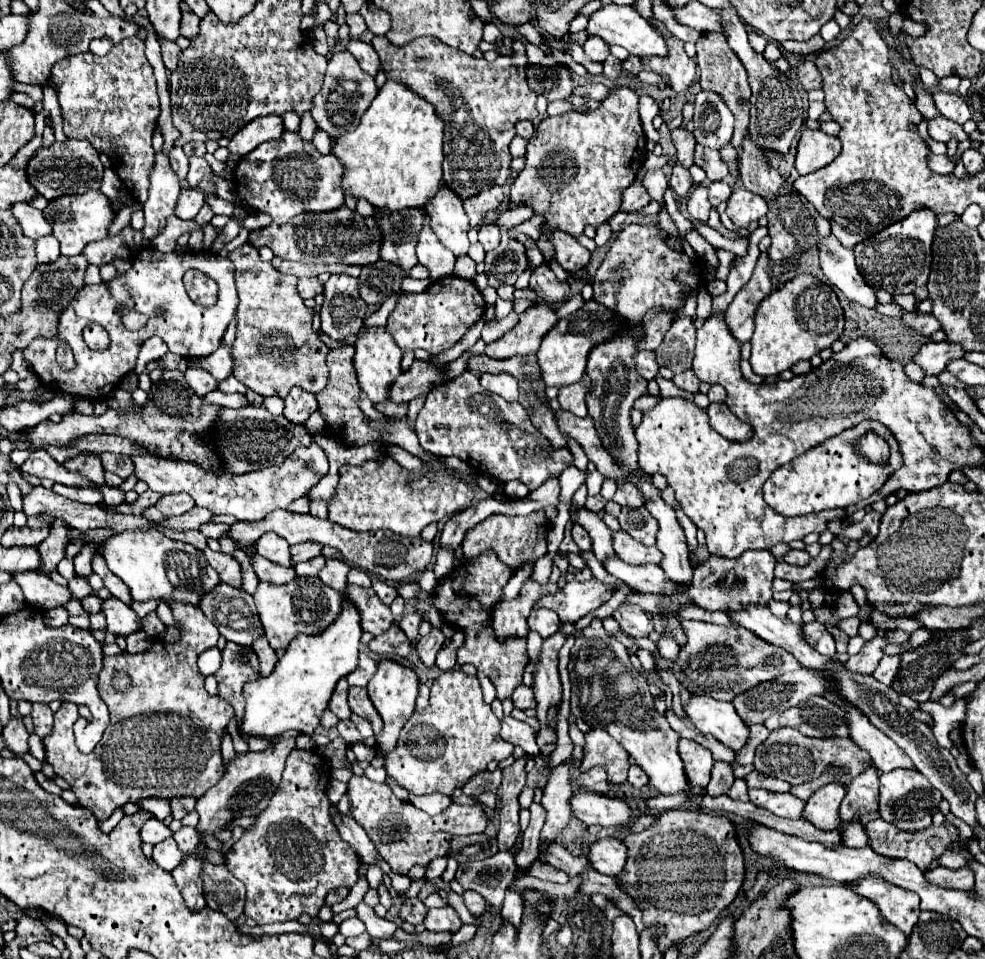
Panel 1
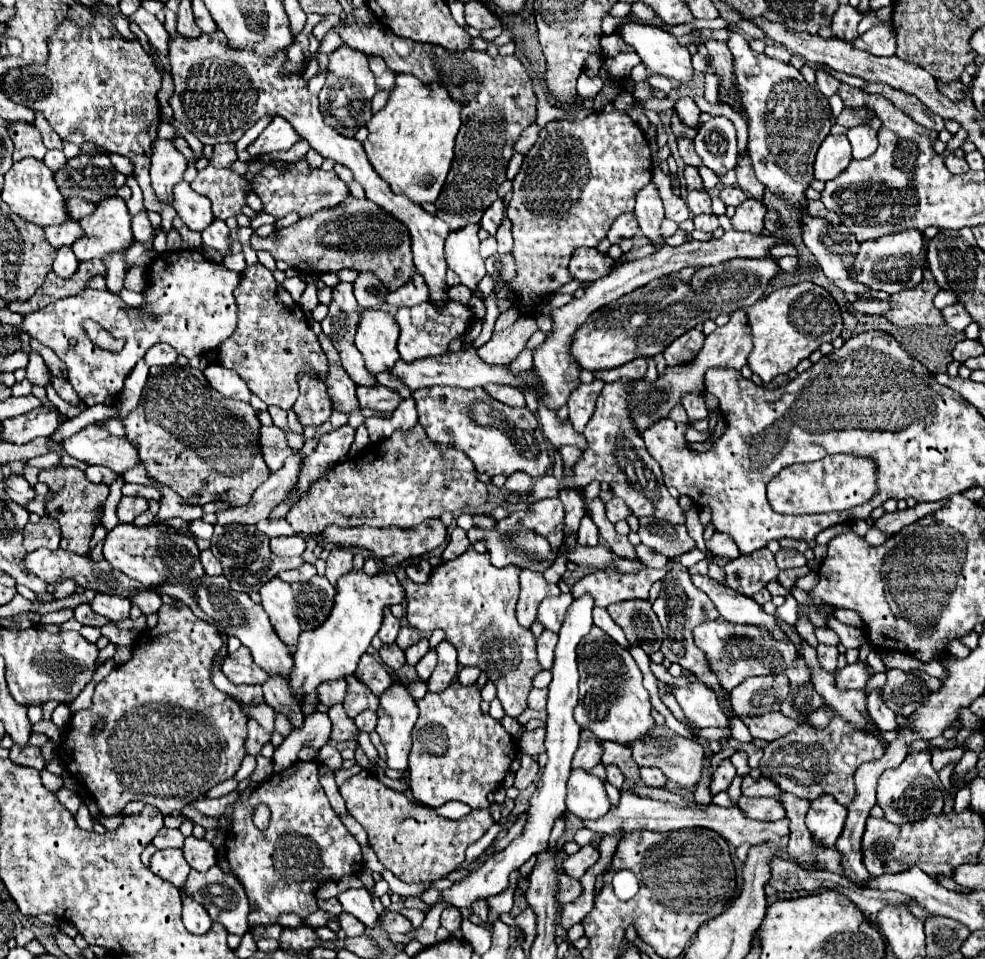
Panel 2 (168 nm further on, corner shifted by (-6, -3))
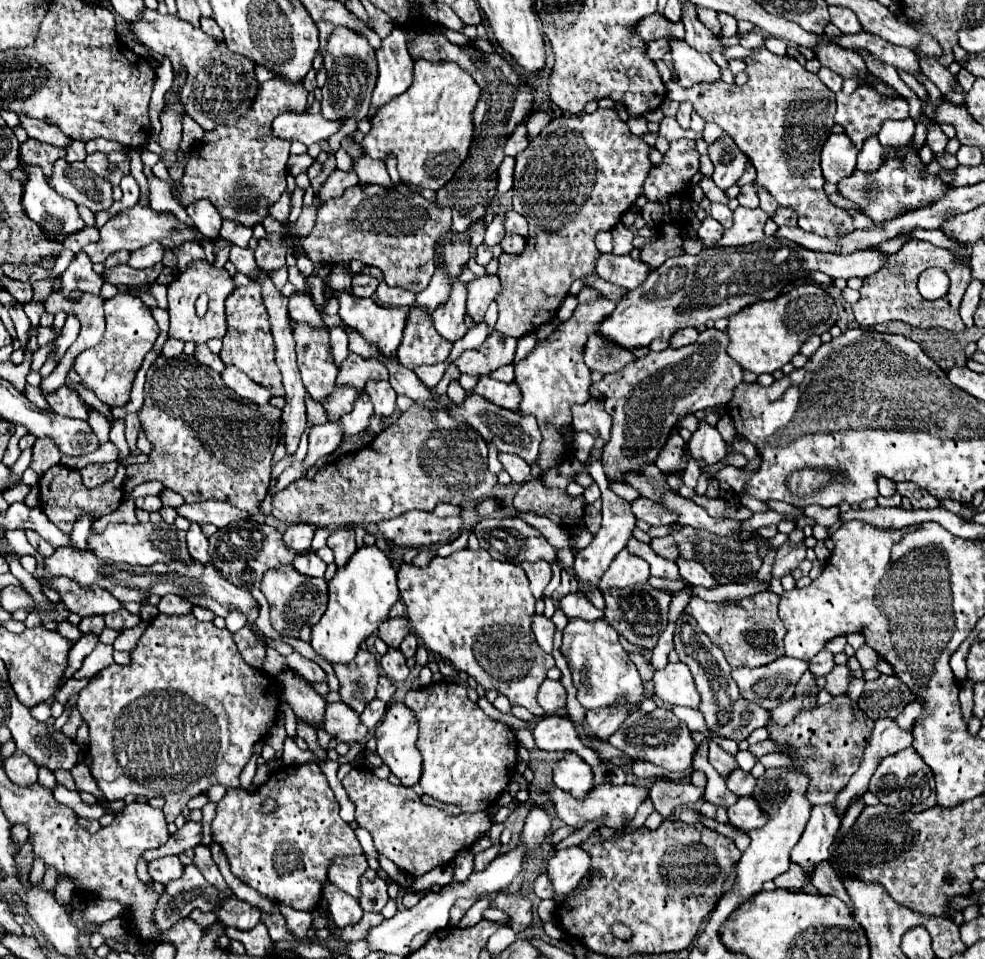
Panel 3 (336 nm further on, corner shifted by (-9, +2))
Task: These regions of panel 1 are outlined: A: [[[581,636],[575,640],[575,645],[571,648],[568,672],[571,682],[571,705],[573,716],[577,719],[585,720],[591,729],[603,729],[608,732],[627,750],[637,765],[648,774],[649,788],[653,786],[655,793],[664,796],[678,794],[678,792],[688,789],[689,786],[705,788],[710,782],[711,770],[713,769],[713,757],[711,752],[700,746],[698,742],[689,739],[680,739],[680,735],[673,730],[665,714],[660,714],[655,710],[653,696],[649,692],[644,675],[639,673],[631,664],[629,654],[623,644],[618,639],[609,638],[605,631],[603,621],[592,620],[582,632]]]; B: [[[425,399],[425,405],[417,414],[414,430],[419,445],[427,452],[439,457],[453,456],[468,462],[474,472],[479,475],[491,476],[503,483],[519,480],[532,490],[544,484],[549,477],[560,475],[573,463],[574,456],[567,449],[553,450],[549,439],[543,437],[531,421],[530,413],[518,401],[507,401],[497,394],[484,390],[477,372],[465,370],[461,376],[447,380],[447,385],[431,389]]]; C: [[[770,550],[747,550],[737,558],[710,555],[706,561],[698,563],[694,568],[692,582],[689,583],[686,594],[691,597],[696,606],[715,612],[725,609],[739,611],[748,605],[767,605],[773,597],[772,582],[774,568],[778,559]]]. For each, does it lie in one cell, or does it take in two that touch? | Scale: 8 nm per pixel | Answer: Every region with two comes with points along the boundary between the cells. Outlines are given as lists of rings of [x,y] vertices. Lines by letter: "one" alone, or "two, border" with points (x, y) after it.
A: two, border (679, 738), (677, 751), (682, 760), (682, 770), (690, 785)
B: one
C: one

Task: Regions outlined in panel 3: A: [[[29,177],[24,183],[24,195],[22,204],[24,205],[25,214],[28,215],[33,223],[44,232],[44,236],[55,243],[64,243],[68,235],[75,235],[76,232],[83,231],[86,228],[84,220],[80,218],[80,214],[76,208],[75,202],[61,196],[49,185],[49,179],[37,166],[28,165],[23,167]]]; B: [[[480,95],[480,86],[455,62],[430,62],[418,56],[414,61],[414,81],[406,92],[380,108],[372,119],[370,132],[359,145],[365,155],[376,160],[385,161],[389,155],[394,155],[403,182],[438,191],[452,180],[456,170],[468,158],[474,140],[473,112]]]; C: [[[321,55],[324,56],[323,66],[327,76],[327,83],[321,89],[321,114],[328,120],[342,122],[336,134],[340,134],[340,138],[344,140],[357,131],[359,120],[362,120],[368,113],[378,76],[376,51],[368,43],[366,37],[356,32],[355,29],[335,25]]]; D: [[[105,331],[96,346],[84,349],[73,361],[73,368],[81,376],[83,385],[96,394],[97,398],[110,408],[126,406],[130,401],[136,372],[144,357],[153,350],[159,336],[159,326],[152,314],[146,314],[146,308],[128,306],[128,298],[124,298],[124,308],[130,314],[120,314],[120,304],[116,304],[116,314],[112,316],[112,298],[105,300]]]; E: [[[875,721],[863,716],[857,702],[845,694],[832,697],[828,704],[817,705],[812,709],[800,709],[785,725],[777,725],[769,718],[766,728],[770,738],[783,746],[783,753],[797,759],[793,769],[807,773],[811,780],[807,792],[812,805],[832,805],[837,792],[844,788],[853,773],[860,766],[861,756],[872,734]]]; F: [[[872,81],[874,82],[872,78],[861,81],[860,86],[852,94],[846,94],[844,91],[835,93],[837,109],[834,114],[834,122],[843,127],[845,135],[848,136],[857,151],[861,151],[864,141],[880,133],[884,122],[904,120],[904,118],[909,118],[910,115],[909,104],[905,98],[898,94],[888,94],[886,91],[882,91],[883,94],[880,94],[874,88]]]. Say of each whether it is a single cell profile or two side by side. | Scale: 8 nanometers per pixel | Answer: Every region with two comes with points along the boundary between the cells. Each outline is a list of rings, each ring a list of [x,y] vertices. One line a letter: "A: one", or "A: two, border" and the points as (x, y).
A: one
B: one
C: one
D: one
E: one
F: one

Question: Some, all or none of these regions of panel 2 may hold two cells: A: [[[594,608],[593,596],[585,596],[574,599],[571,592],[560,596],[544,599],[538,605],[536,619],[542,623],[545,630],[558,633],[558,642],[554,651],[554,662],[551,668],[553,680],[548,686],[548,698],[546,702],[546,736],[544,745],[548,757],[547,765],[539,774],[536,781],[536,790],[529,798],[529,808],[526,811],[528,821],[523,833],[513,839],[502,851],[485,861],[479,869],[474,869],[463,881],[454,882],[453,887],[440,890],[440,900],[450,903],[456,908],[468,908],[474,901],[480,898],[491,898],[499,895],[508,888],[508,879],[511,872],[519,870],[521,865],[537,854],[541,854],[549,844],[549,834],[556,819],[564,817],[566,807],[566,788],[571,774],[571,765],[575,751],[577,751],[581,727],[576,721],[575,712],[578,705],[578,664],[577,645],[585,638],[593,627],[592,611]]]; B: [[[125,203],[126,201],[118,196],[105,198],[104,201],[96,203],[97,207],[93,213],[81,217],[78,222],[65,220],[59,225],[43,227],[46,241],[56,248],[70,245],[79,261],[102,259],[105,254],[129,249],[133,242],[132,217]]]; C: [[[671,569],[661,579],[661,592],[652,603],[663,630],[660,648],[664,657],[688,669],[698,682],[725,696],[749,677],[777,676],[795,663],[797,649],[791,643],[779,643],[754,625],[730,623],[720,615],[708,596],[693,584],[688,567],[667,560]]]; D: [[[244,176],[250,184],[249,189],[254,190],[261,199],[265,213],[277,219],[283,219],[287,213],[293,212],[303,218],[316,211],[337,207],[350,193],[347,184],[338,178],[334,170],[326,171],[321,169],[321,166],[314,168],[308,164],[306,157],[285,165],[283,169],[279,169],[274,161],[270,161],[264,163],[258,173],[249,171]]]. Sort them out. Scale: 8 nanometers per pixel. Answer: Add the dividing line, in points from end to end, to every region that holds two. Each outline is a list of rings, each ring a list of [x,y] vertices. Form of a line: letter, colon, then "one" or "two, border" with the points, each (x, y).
A: two, border (574, 599), (566, 610), (558, 632)
B: two, border (78, 221), (83, 234), (71, 245)
C: two, border (719, 618), (704, 620), (692, 633), (694, 644), (702, 652), (706, 665), (726, 694)
D: one

